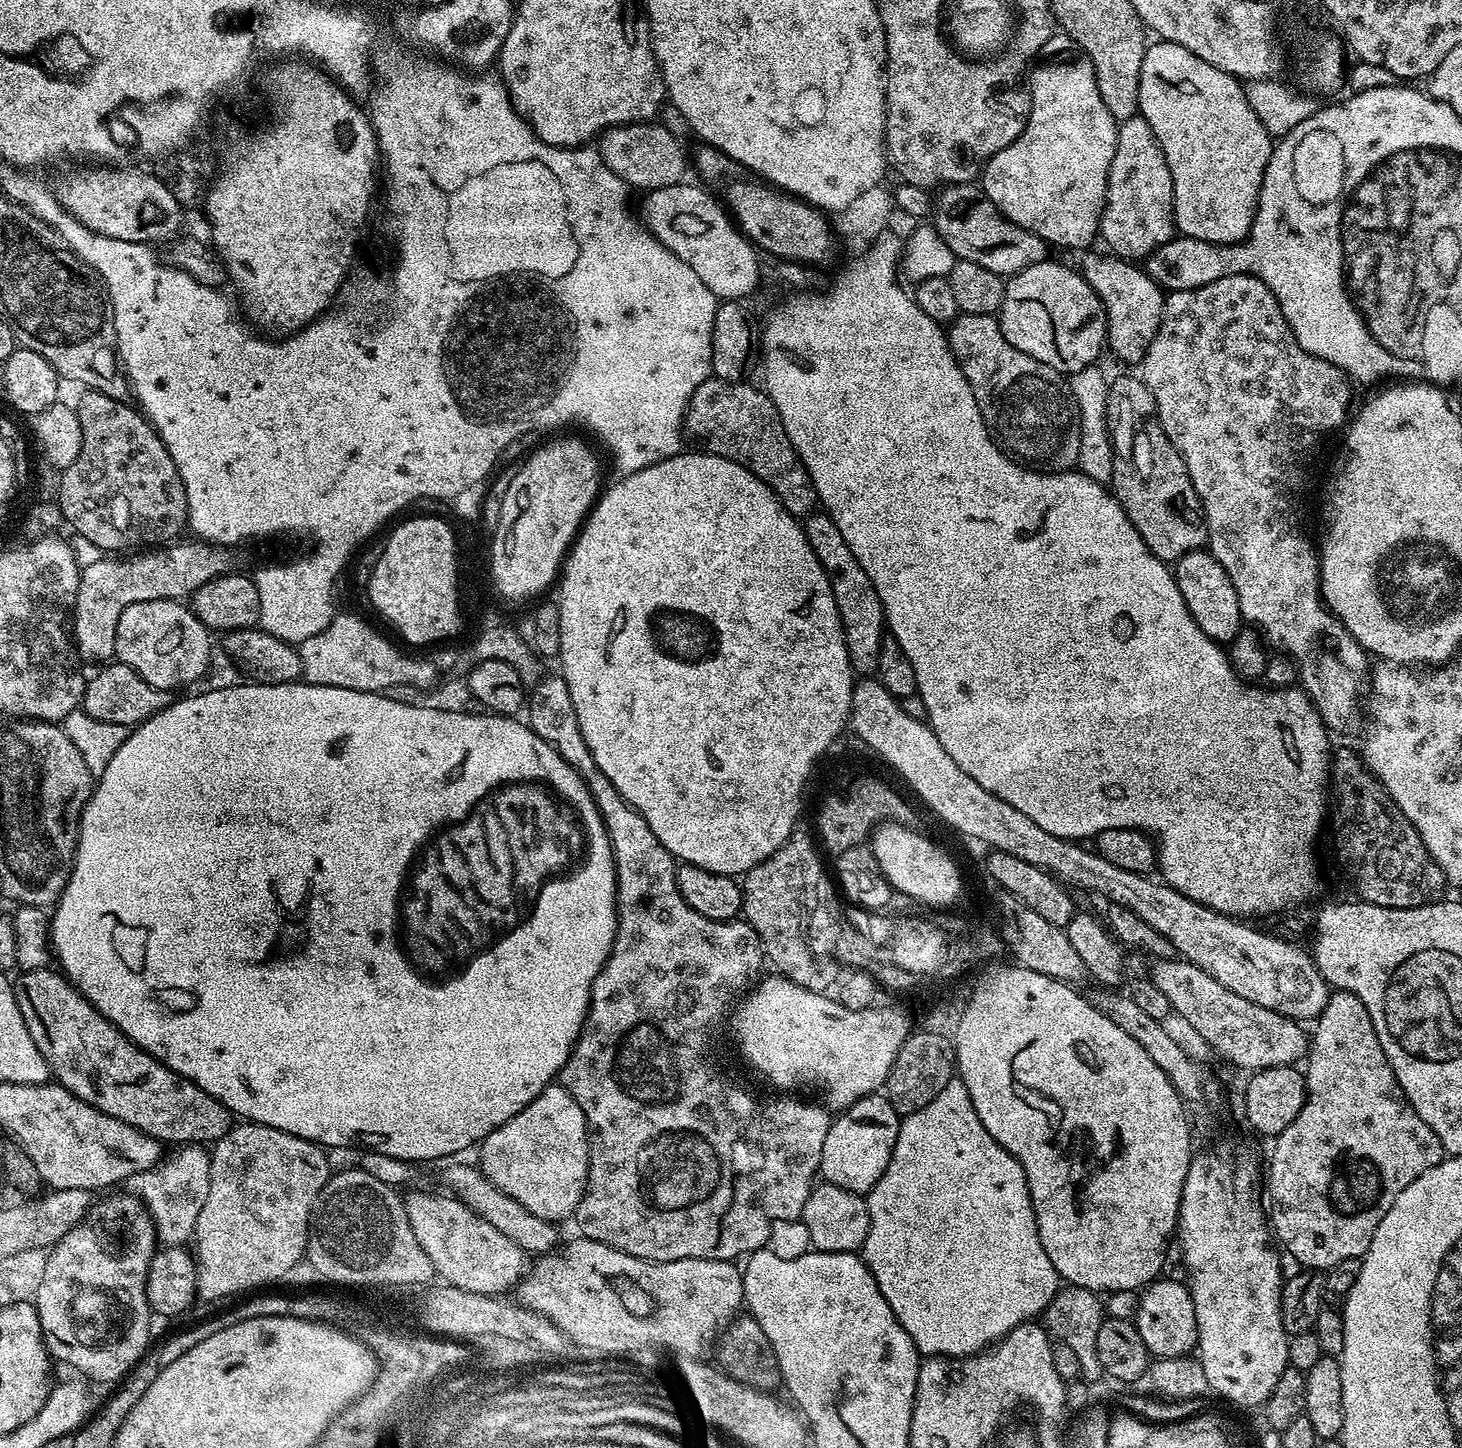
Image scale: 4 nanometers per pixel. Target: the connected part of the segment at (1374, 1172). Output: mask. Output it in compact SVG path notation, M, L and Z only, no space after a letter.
M1336 990L1329 995L1322 1014L1316 1017L1314 1027L1310 1032L1310 1043L1306 1057L1306 1083L1308 1085L1308 1099L1304 1101L1302 1110L1282 1134L1278 1134L1271 1141L1272 1157L1268 1160L1268 1192L1272 1195L1272 1212L1270 1208L1270 1224L1274 1229L1275 1239L1283 1251L1294 1254L1301 1262L1304 1270L1327 1270L1333 1268L1338 1262L1346 1262L1346 1258L1360 1260L1364 1251L1370 1246L1374 1238L1374 1230L1378 1230L1378 1222L1386 1218L1386 1210L1394 1206L1394 1198L1418 1178L1418 1174L1426 1174L1434 1166L1438 1166L1446 1158L1442 1142L1438 1142L1438 1134L1418 1118L1418 1114L1405 1098L1403 1090L1394 1078L1394 1070L1390 1070L1390 1062L1382 1050L1382 1042L1378 1042L1378 1034L1374 1030L1374 1022L1366 1010L1364 1003L1352 992Z

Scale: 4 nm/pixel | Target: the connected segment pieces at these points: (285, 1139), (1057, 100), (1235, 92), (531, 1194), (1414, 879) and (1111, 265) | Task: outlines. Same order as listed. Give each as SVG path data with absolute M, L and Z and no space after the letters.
M240 1122L229 1128L227 1134L211 1145L210 1155L212 1165L210 1166L210 1190L206 1194L206 1202L196 1219L194 1236L196 1248L194 1247L194 1259L196 1262L196 1290L199 1299L220 1300L223 1296L232 1296L235 1292L244 1292L247 1288L256 1288L259 1284L268 1284L271 1280L280 1280L299 1260L305 1259L308 1246L308 1230L312 1218L312 1208L316 1204L318 1194L322 1186L326 1186L328 1177L333 1175L334 1168L328 1165L329 1153L319 1144L313 1144L310 1140L303 1140L294 1134L286 1134L282 1130L274 1130L265 1124L254 1124L251 1122Z
M1086 58L1079 59L1074 61L1073 64L1048 64L1045 68L1040 68L1033 74L1032 84L1030 83L1032 109L1030 110L1030 118L1024 127L1024 133L1014 142L1010 142L1010 146L998 150L998 154L994 154L987 160L982 169L982 187L984 193L990 198L990 202L994 202L994 206L998 206L998 210L1007 220L1013 220L1018 226L1038 234L1043 240L1048 241L1049 245L1056 247L1057 244L1060 248L1080 248L1079 250L1084 250L1091 245L1088 243L1092 239L1094 241L1097 239L1100 231L1100 215L1104 213L1104 199L1108 189L1108 171L1116 149L1118 121L1110 114L1110 110L1106 110L1106 102L1102 102L1102 94L1098 94L1098 82L1091 62Z
M1152 42L1145 47L1142 58L1142 74L1140 75L1140 111L1139 115L1150 122L1150 130L1154 130L1154 138L1162 146L1162 154L1166 154L1166 166L1170 166L1170 178L1172 179L1172 214L1176 218L1176 227L1181 233L1203 244L1238 244L1252 229L1254 214L1258 206L1258 198L1262 190L1262 178L1264 168L1268 165L1268 159L1274 147L1273 137L1268 135L1266 126L1259 120L1254 110L1250 108L1244 93L1245 85L1235 76L1218 70L1218 66L1210 66L1210 62L1202 62L1198 54L1190 54L1186 46L1178 46L1174 42Z
M559 1082L544 1087L542 1094L534 1098L514 1118L502 1122L498 1130L494 1130L478 1145L480 1160L478 1167L485 1178L502 1194L510 1194L514 1202L522 1202L530 1214L538 1214L538 1218L546 1218L553 1222L561 1222L573 1215L584 1196L584 1188L588 1185L588 1153L590 1151L590 1129L582 1114L582 1106L574 1102L574 1098Z
M1363 759L1356 763L1356 782L1344 780L1342 788L1330 788L1330 828L1332 844L1336 847L1336 860L1344 867L1352 888L1365 904L1387 908L1417 908L1437 903L1445 895L1444 871L1426 850L1412 823L1393 803L1380 779L1372 773Z
M1092 250L1085 251L1078 268L1084 281L1104 304L1104 318L1108 322L1107 351L1112 351L1124 364L1140 366L1143 365L1146 350L1150 350L1150 342L1154 342L1158 334L1166 292L1154 282L1154 278L1148 276L1139 263L1115 254L1107 255L1095 256Z

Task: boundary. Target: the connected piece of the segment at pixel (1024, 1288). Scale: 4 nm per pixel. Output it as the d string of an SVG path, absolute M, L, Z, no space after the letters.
M959 1078L946 1082L946 1086L942 1086L934 1102L929 1102L927 1106L922 1106L922 1110L914 1110L914 1114L901 1119L898 1142L894 1142L890 1166L886 1166L882 1178L878 1178L876 1185L866 1193L866 1199L870 1214L870 1230L866 1234L862 1259L874 1274L878 1290L882 1290L882 1298L890 1302L894 1318L898 1318L902 1330L910 1334L921 1357L963 1358L972 1356L975 1352L983 1352L1020 1324L1035 1321L1062 1288L1060 1275L1054 1270L1054 1262L1046 1258L1046 1250L1042 1250L1042 1238L1038 1238L1038 1222L1026 1174L1017 1160L1001 1144L994 1142L994 1138L990 1138L986 1126L982 1126L982 1118L978 1118L978 1110L974 1110L974 1102L970 1102L970 1090L966 1090Z

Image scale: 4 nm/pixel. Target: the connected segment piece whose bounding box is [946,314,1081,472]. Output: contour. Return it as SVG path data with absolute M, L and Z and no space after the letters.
M957 315L947 325L946 335L962 374L966 374L966 382L970 382L974 390L978 410L989 433L1017 461L1027 462L1039 471L1066 472L1075 469L1081 434L1080 411L1065 373L1010 346L995 315Z

